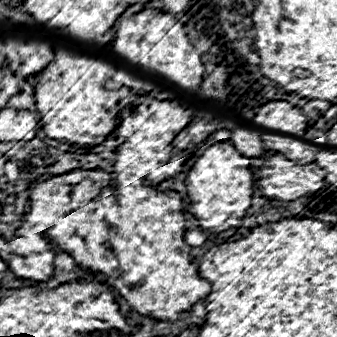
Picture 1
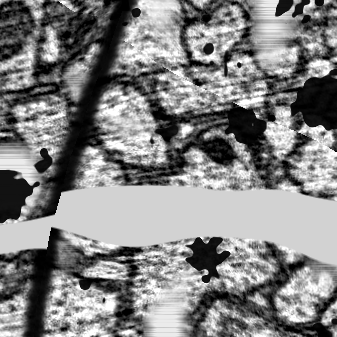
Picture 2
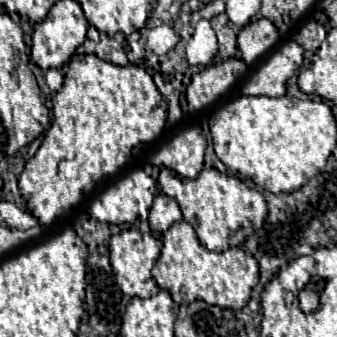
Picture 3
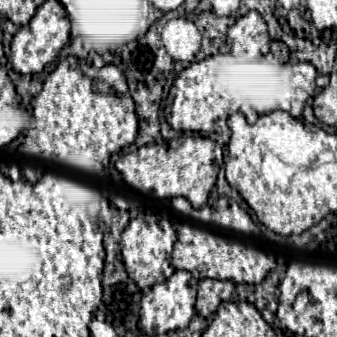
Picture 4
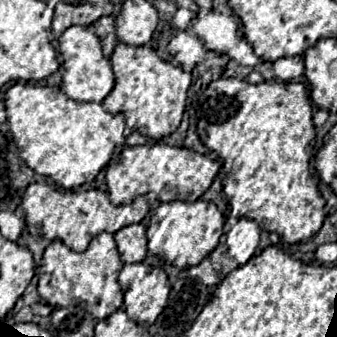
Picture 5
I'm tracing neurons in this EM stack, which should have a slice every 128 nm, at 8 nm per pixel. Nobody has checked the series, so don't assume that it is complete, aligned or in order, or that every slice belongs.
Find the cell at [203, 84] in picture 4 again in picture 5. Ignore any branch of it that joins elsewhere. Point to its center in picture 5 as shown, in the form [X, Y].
[152, 93]

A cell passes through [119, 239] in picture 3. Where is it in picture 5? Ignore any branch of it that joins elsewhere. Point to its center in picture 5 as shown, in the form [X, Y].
[145, 288]

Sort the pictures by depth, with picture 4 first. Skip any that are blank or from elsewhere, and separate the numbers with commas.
4, 1, 3, 2, 5

